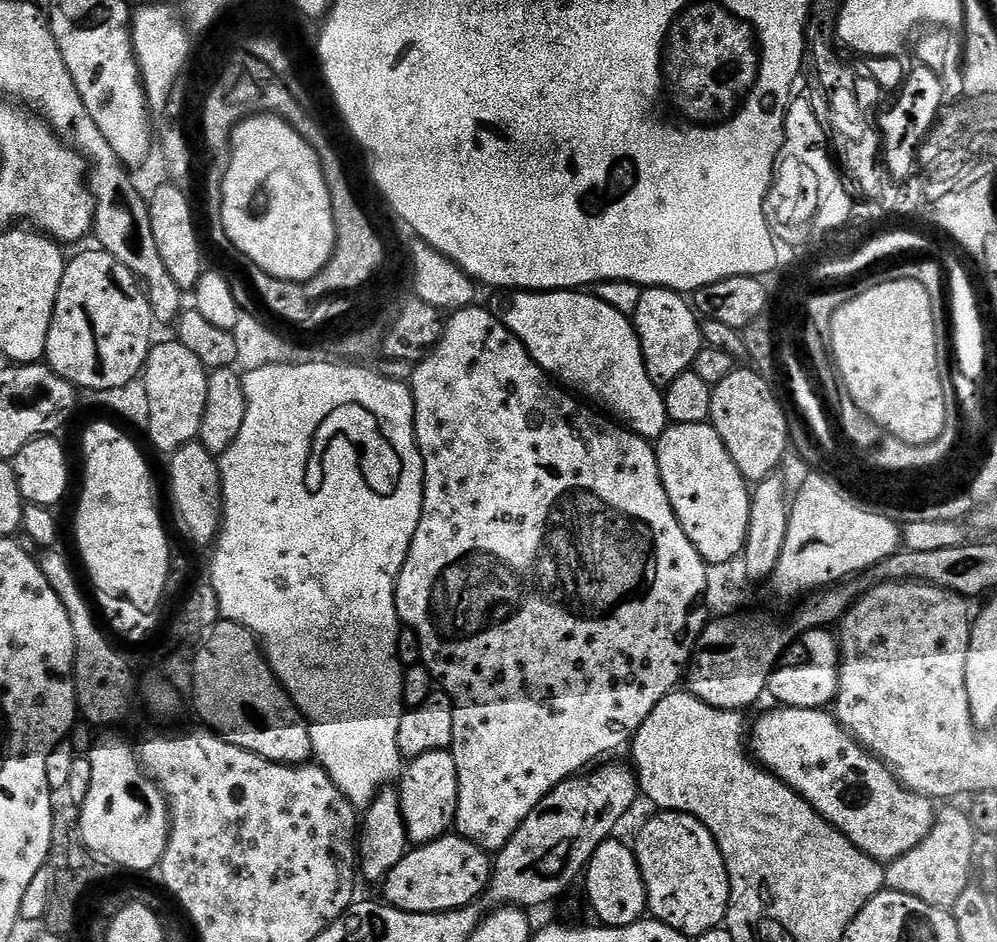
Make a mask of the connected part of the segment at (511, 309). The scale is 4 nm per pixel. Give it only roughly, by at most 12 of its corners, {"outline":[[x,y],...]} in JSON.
{"outline":[[512,290],[497,318],[542,371],[649,442],[670,427],[629,316]]}

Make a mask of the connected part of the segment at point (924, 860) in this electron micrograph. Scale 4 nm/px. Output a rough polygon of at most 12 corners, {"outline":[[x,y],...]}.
{"outline":[[943,805],[930,834],[885,867],[887,891],[953,909],[978,833]]}

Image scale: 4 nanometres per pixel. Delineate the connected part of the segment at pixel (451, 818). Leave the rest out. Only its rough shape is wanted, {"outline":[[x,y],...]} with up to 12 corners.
{"outline":[[451,751],[407,761],[398,780],[413,845],[449,835],[458,770]]}

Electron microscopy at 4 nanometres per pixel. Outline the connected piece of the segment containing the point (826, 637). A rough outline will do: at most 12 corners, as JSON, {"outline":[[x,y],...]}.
{"outline":[[829,629],[803,633],[768,677],[783,707],[829,707],[840,649]]}

